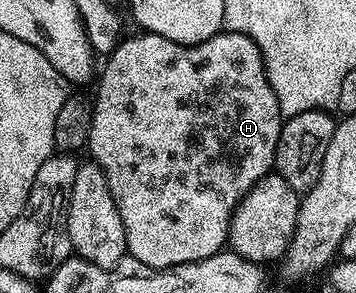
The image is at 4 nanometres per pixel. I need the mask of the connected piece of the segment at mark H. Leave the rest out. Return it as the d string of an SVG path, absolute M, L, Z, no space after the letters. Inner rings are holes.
M138 31L135 37L119 40L117 47L105 58L106 66L101 66L98 81L98 97L93 98L94 114L92 115L92 131L88 153L91 153L93 164L99 165L108 179L108 187L112 191L112 199L120 211L120 219L124 223L126 251L153 269L176 269L200 259L208 259L212 255L223 252L230 239L230 224L234 212L253 185L274 167L276 143L280 139L283 116L280 103L276 99L276 91L268 83L268 75L264 67L264 59L260 47L248 35L223 31L207 41L195 45L181 45L172 39L164 39L155 33Z

